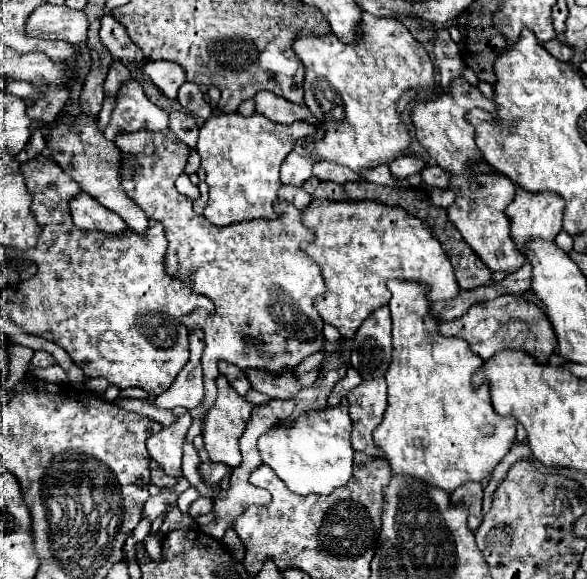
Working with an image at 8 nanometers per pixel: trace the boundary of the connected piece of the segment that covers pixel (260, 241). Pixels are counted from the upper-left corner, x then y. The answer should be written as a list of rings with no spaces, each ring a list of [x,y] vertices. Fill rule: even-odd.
[[[169,129],[157,135],[145,130],[137,133],[121,133],[115,139],[115,145],[123,153],[121,181],[125,193],[145,211],[149,219],[157,219],[165,227],[165,235],[169,241],[167,273],[183,281],[189,279],[193,283],[195,293],[203,293],[215,303],[215,315],[191,313],[181,318],[189,329],[201,327],[205,333],[205,351],[201,363],[205,375],[203,403],[207,405],[207,409],[213,405],[217,393],[215,379],[219,373],[217,371],[219,361],[233,363],[241,369],[267,369],[277,373],[283,367],[295,369],[305,357],[321,351],[325,343],[323,319],[315,311],[313,299],[325,293],[325,283],[317,263],[313,263],[313,259],[309,259],[307,253],[299,251],[301,241],[313,237],[313,233],[305,229],[301,223],[301,211],[295,209],[292,203],[284,202],[284,207],[280,205],[283,202],[278,201],[275,204],[275,211],[277,210],[279,215],[277,219],[253,219],[253,221],[233,223],[227,227],[215,227],[203,215],[193,213],[191,199],[187,199],[175,189],[173,181],[183,173],[191,149],[183,141],[179,141]]]

